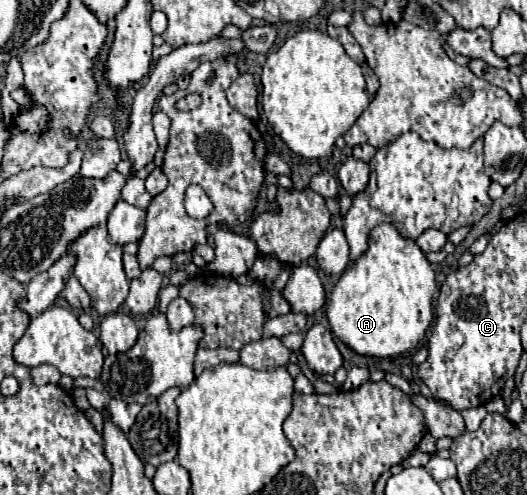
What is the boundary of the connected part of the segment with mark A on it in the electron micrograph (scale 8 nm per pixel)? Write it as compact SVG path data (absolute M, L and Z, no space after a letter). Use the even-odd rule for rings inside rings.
M378 224L370 232L366 252L334 284L326 316L334 336L354 352L376 358L398 356L424 338L432 322L434 292L434 270L416 242L404 238L392 224Z

